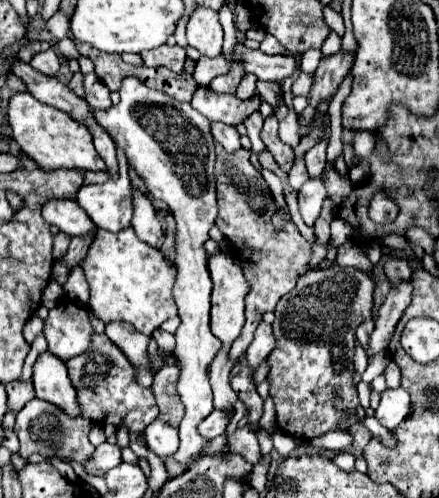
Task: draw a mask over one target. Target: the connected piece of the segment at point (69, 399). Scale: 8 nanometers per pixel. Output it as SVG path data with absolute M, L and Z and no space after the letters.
M48 352L40 354L40 358L34 364L32 382L36 388L36 398L58 406L70 418L82 416L76 388L70 386L66 364L60 358Z

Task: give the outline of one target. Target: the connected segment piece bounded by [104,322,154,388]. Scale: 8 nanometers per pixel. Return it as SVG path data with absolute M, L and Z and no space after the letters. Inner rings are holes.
M106 322L104 334L130 358L138 370L138 382L142 386L152 386L154 374L148 368L148 336L140 334L128 322Z

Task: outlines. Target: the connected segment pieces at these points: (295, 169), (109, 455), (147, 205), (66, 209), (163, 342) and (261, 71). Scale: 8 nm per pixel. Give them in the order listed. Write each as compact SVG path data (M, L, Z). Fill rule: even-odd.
M296 156L294 166L288 172L288 182L292 188L300 188L306 180L308 180L308 172L306 172L306 164L304 164L304 156Z
M102 444L96 448L96 454L94 458L88 460L88 464L84 464L84 470L94 474L96 470L102 470L102 472L108 472L112 470L114 466L118 466L122 462L122 448L116 446L116 444Z
M134 190L134 202L136 202L136 212L134 212L134 218L132 218L132 228L134 228L136 236L142 242L146 242L148 246L160 248L162 240L164 240L164 228L160 224L156 208L138 190Z
M72 200L46 202L42 214L48 220L48 224L56 224L68 236L86 236L98 230L96 224L88 218L88 214L80 210L78 202L72 202Z
M156 330L156 332L152 334L152 338L156 338L158 348L162 348L162 350L166 350L166 352L172 352L172 346L174 346L174 336L172 336L172 334L162 332L162 330Z
M236 44L232 62L236 62L238 58L244 60L246 72L256 74L260 80L272 80L272 82L286 80L300 66L292 54L268 56L260 50L248 50L244 44Z

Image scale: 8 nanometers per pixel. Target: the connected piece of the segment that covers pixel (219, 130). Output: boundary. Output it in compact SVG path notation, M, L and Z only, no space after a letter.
M212 122L212 134L214 138L224 146L224 150L228 152L236 152L240 146L240 134L236 132L236 128L232 126L224 126L222 122Z

